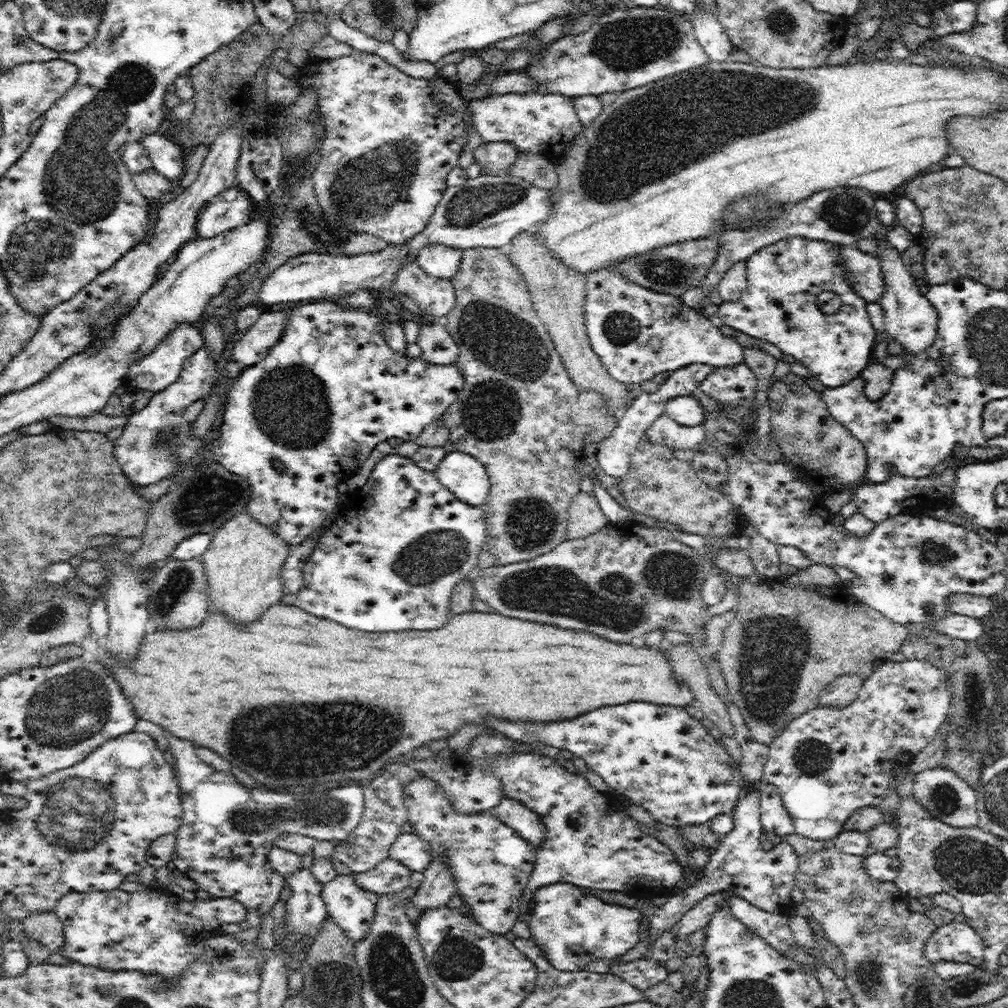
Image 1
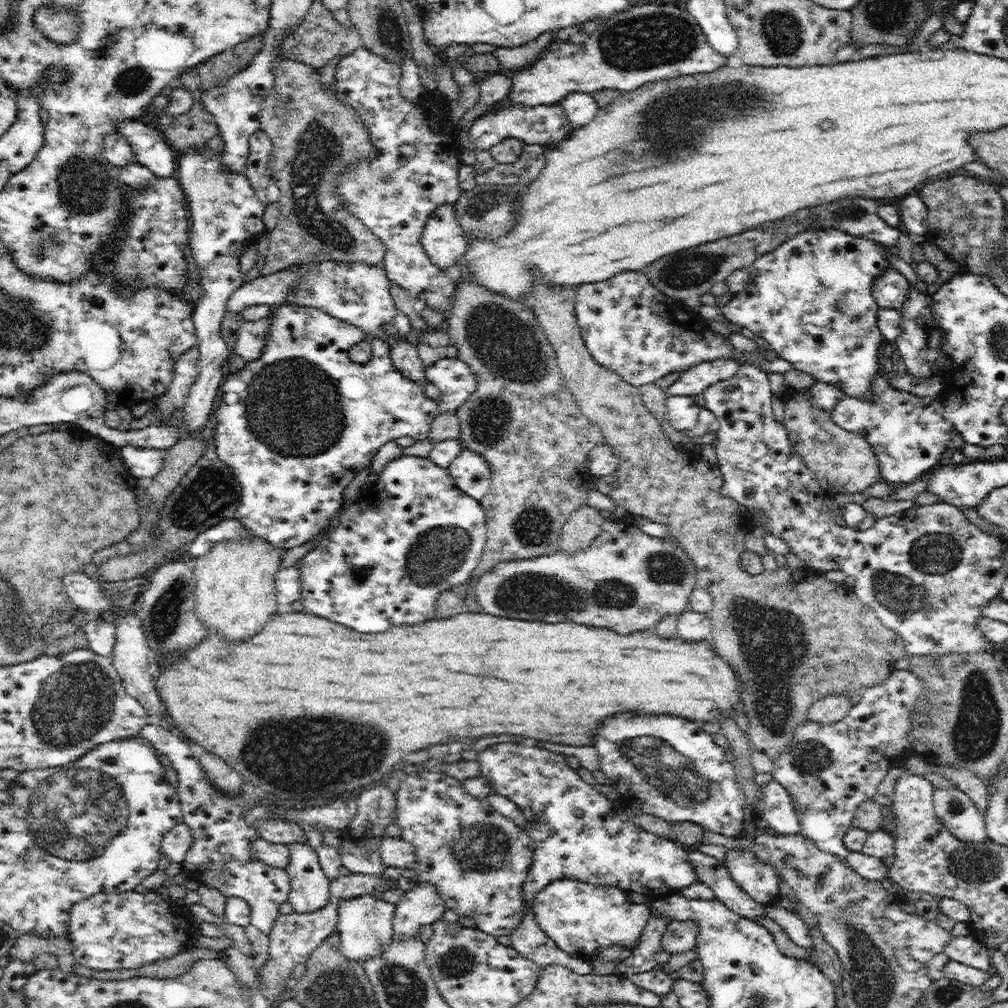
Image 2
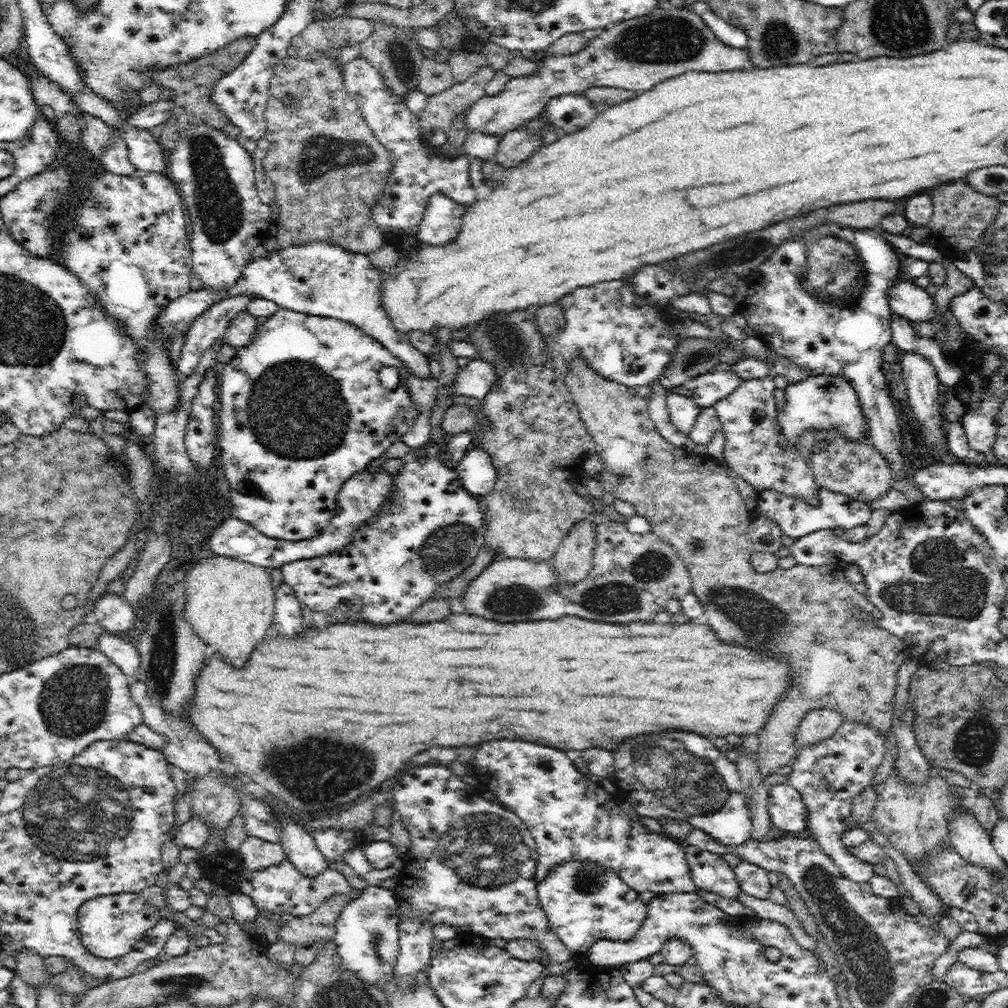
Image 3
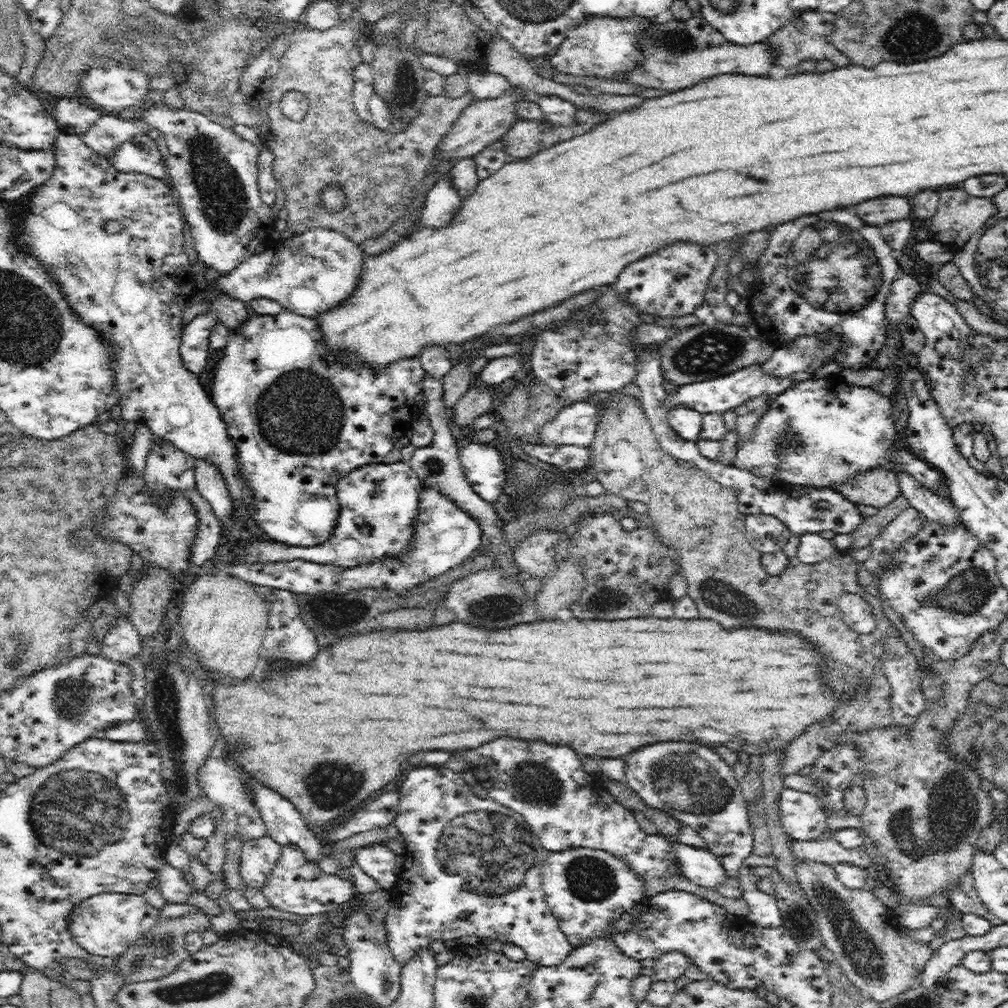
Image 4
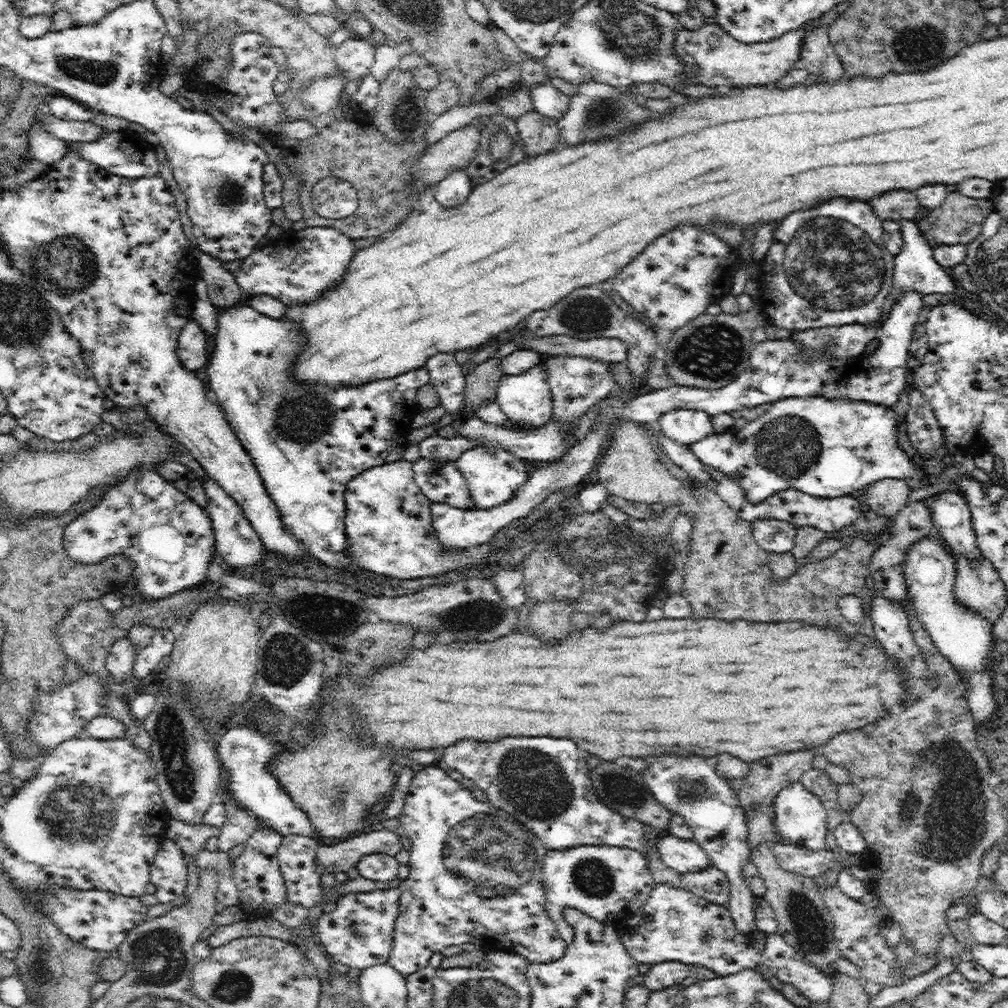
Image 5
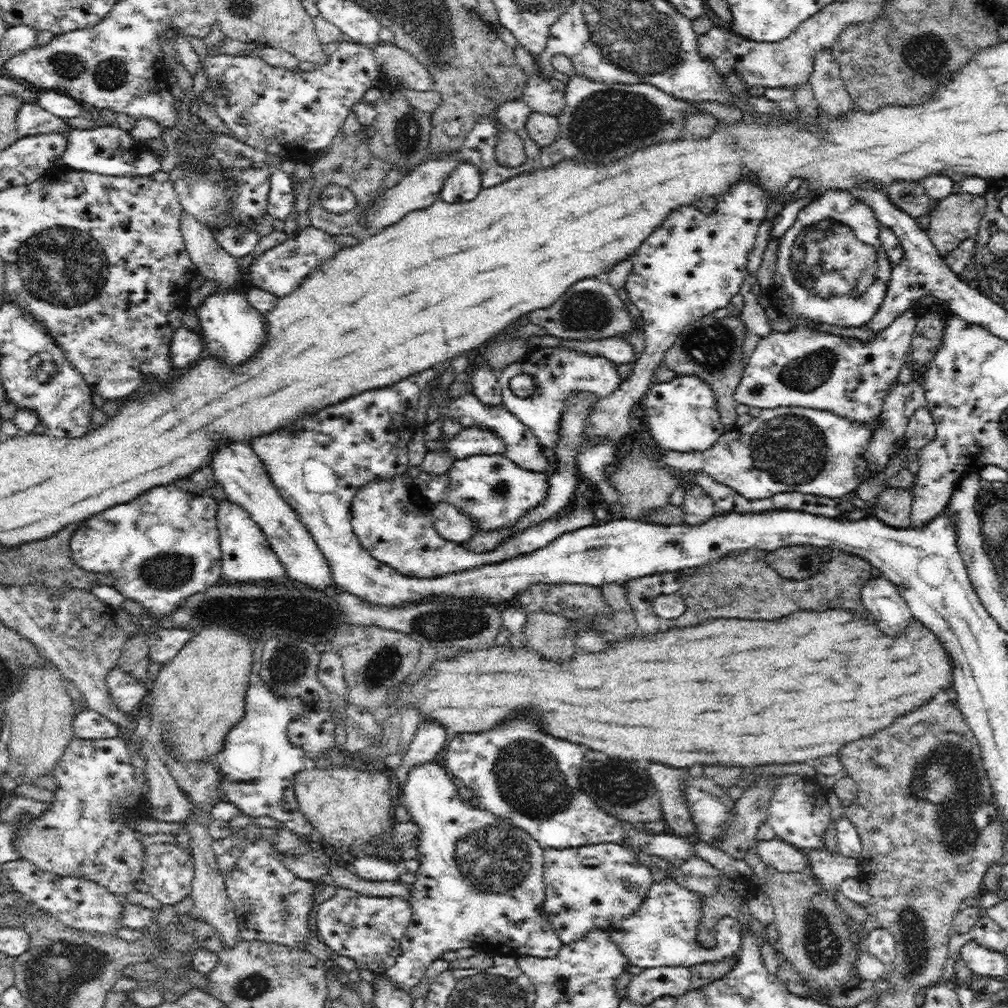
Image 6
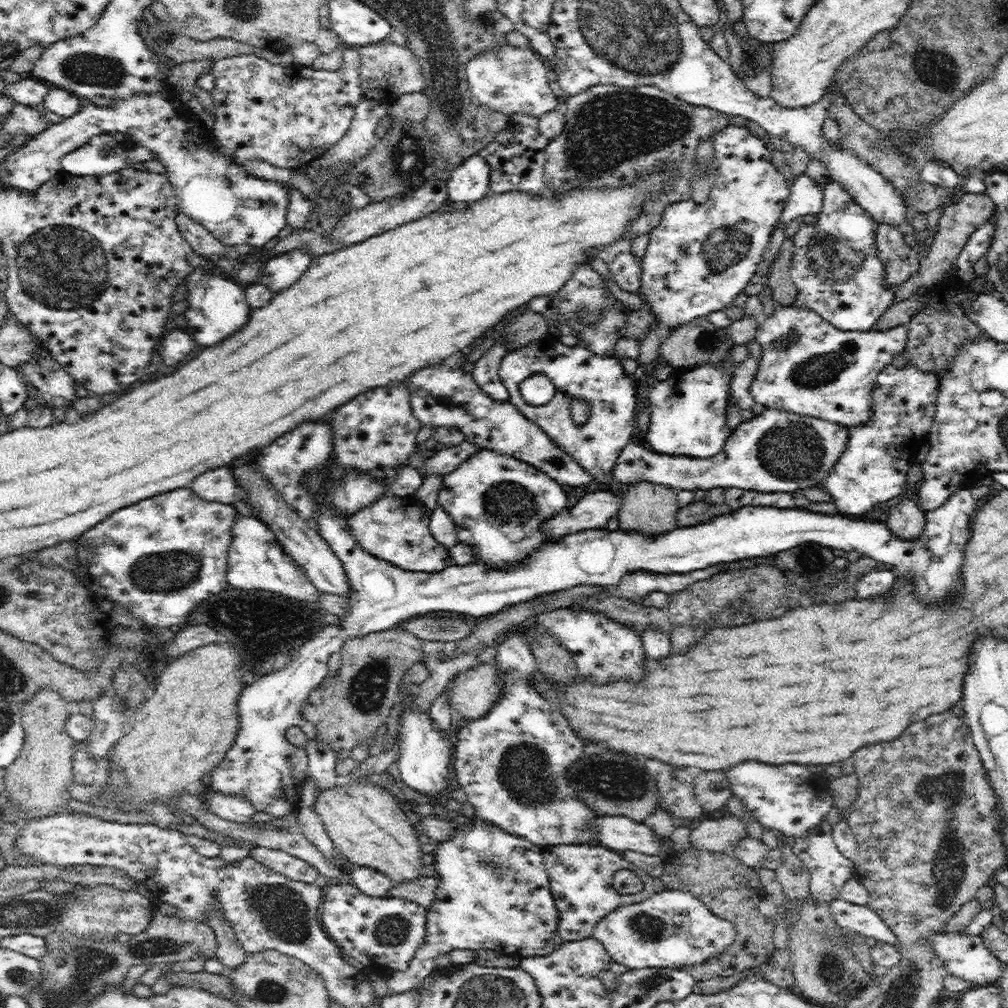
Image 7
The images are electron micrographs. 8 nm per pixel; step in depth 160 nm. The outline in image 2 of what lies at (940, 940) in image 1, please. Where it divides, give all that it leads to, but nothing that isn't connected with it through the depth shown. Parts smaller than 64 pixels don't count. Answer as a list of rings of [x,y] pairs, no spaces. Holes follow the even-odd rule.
[[[951,936],[943,950],[945,959],[952,959],[974,968],[991,971],[988,947],[974,936]]]

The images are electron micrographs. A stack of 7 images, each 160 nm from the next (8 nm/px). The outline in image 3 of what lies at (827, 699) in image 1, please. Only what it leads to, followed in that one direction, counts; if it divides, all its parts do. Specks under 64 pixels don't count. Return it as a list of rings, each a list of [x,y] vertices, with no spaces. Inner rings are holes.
[[[820,708],[820,710],[808,712],[802,724],[799,724],[795,740],[797,748],[828,740],[844,720],[845,717],[842,714],[831,708]]]

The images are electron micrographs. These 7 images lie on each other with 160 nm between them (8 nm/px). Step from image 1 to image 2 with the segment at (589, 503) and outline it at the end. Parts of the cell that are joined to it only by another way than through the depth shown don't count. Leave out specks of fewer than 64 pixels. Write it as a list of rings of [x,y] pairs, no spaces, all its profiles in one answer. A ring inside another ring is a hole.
[[[588,504],[572,512],[564,523],[559,538],[559,550],[564,554],[574,554],[584,550],[600,536],[606,518],[600,511]]]

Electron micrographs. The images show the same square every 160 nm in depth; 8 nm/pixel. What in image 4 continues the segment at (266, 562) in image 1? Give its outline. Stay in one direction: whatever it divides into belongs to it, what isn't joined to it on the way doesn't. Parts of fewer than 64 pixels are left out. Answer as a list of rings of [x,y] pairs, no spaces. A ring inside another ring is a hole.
[[[226,570],[200,575],[181,598],[180,624],[177,633],[190,646],[200,664],[214,672],[230,674],[234,680],[246,680],[258,662],[264,632],[268,628],[266,599],[256,593],[256,584],[238,580]]]

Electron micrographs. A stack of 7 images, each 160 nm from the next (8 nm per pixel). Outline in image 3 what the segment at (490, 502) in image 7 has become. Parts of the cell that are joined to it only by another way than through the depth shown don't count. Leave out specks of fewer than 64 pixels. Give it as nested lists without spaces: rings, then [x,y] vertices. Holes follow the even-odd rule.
[[[471,447],[459,463],[453,466],[469,494],[480,498],[493,490],[497,478],[496,469],[490,455],[482,447]]]

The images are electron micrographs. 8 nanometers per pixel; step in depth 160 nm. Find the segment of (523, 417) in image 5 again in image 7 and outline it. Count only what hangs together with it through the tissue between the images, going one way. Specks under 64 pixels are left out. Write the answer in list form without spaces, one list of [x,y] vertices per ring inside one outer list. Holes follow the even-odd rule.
[[[547,333],[544,337],[529,342],[526,346],[515,348],[506,353],[499,367],[499,376],[509,393],[509,402],[512,403],[522,415],[532,423],[542,428],[546,435],[554,441],[554,445],[562,448],[568,455],[574,457],[586,472],[592,474],[598,483],[612,483],[612,473],[619,454],[631,441],[633,433],[634,410],[636,410],[637,386],[640,383],[638,375],[626,374],[618,358],[596,356],[594,352],[580,345],[566,346],[560,338]],[[533,373],[541,373],[556,386],[556,393],[552,400],[540,406],[532,406],[525,402],[521,396],[519,385]],[[574,400],[586,400],[590,403],[589,420],[584,425],[576,425],[572,416],[572,403]]]

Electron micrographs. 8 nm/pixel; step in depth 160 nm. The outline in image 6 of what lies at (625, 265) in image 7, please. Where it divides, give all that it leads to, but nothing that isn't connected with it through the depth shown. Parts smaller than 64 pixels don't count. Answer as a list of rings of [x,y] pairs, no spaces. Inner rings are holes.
[[[575,74],[569,77],[564,94],[566,106],[558,116],[559,135],[545,147],[552,166],[562,160],[604,166],[660,140],[678,140],[682,136],[684,116],[701,112],[689,101],[648,83],[602,83]]]

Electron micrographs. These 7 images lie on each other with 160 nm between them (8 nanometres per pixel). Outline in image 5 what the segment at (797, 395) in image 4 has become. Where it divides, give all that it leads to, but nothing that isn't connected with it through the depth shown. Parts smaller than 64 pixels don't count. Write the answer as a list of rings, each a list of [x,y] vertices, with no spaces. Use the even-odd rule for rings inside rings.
[[[822,396],[814,397],[791,397],[786,398],[772,404],[767,405],[765,413],[756,418],[753,422],[749,422],[747,426],[744,426],[741,430],[729,430],[726,433],[712,434],[703,440],[692,443],[689,445],[690,450],[694,453],[694,456],[706,464],[706,466],[712,466],[712,468],[718,468],[720,472],[723,472],[726,476],[733,478],[743,489],[746,500],[754,504],[759,504],[770,498],[774,494],[781,492],[782,490],[789,490],[788,488],[795,488],[806,494],[820,498],[837,498],[838,496],[850,495],[854,492],[863,490],[869,484],[878,482],[884,479],[902,479],[906,478],[923,478],[926,480],[926,474],[922,473],[923,467],[921,461],[912,462],[910,458],[904,453],[904,450],[898,445],[898,425],[896,422],[894,410],[890,407],[883,405],[866,403],[863,401],[846,401],[846,399],[828,400]]]

